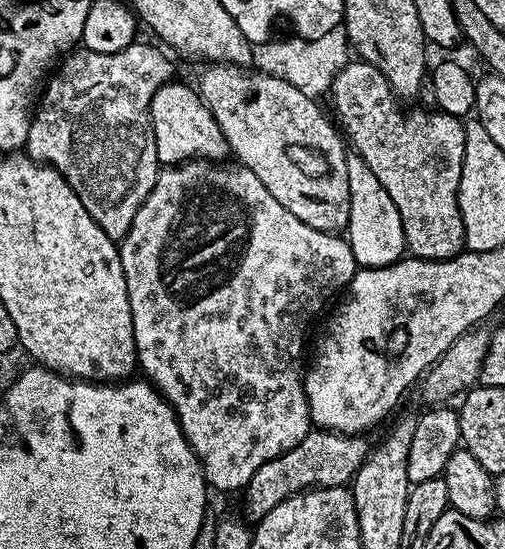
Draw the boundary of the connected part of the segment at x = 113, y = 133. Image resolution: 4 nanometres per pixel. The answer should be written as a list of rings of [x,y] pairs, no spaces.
[[[136,41],[117,53],[97,53],[86,49],[72,50],[54,68],[53,74],[46,80],[35,109],[35,115],[31,118],[31,128],[25,148],[26,154],[30,155],[35,162],[46,163],[54,167],[57,173],[61,173],[61,177],[65,177],[65,181],[71,186],[73,193],[77,193],[77,197],[81,197],[81,205],[85,205],[85,213],[89,213],[89,217],[93,217],[93,221],[97,221],[97,225],[101,225],[105,234],[116,241],[121,241],[126,237],[127,230],[133,225],[133,217],[137,217],[137,209],[141,209],[145,197],[149,197],[161,170],[151,128],[151,102],[153,101],[153,93],[157,93],[157,89],[172,82],[173,75],[171,75],[170,61],[158,51],[158,49],[160,50],[158,46],[155,47],[150,47],[149,44],[142,43],[142,41]]]

